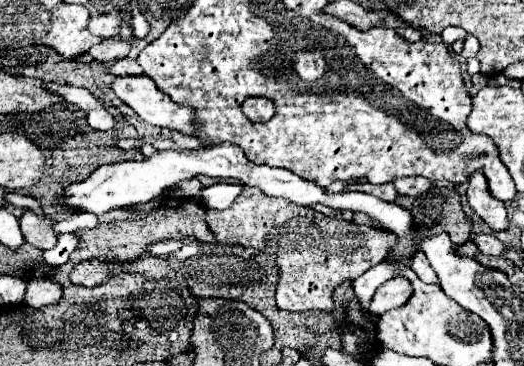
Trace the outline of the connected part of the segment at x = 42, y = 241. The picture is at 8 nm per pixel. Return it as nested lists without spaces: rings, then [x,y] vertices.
[[[25,209],[25,213],[23,213],[19,223],[21,223],[21,231],[23,231],[23,237],[25,237],[27,243],[31,243],[33,247],[43,249],[43,251],[55,247],[57,235],[51,229],[51,225],[53,225],[51,217],[35,215],[33,211]]]

